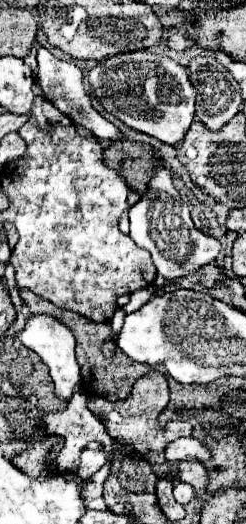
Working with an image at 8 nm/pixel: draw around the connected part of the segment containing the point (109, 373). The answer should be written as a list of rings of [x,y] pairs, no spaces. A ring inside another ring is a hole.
[[[21,289],[19,291],[21,299],[29,305],[31,313],[33,315],[39,315],[39,313],[49,313],[53,317],[57,317],[59,321],[63,321],[65,325],[69,325],[75,333],[75,339],[77,339],[77,363],[81,365],[81,377],[83,377],[83,391],[87,395],[97,395],[97,397],[107,397],[109,401],[121,401],[121,399],[127,399],[129,393],[131,393],[131,387],[133,383],[137,381],[137,365],[133,359],[127,359],[119,349],[115,351],[115,355],[111,359],[105,359],[103,353],[101,353],[101,345],[103,341],[111,339],[113,333],[111,333],[111,327],[109,323],[93,323],[91,319],[83,319],[83,315],[75,315],[73,311],[63,311],[59,307],[55,307],[53,303],[47,303],[45,299],[41,299],[39,295],[35,295],[33,291],[27,291],[27,289]]]

